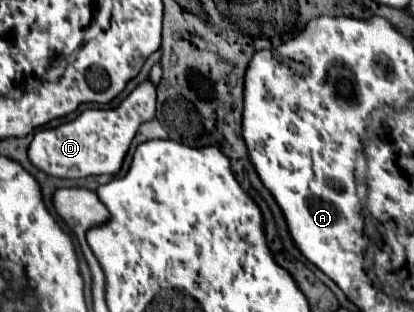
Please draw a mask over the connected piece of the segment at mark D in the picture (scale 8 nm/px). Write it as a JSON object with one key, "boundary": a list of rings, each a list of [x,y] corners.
{"boundary":[[[147,78],[117,108],[89,108],[71,122],[39,130],[29,144],[27,156],[35,168],[57,178],[117,174],[139,126],[155,118],[155,100],[157,86]]]}

